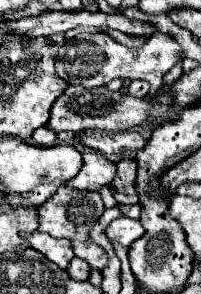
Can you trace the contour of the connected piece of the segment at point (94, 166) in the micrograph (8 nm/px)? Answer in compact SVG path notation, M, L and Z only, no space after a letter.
M84 151L82 159L84 159L82 169L74 179L66 183L68 187L98 191L102 185L110 185L110 181L116 175L114 161L106 159L102 153L96 153L96 151Z

